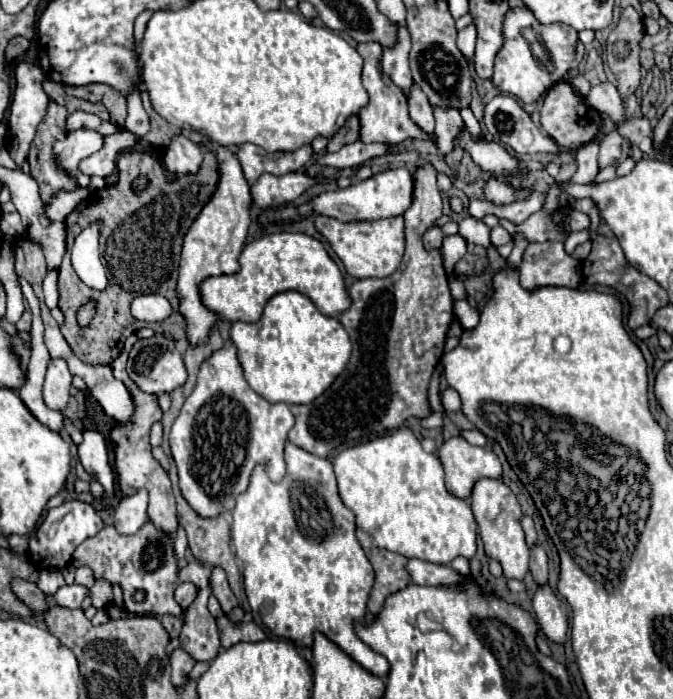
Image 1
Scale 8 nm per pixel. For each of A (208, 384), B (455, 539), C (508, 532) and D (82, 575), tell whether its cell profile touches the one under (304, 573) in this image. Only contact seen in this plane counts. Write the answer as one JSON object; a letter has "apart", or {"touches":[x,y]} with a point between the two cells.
{"A":{"touches":[264,472]},"B":{"touches":[339,494]},"C":"apart","D":"apart"}

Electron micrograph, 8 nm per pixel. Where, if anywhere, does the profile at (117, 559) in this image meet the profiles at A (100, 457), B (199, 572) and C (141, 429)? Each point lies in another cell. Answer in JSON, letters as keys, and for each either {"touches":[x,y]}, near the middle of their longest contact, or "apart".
{"A":"apart","B":{"touches":[178,577]},"C":{"touches":[160,529]}}

